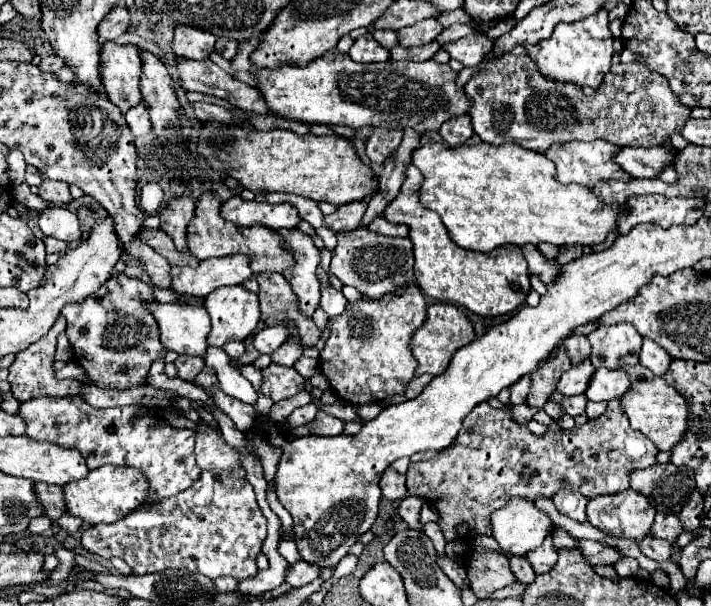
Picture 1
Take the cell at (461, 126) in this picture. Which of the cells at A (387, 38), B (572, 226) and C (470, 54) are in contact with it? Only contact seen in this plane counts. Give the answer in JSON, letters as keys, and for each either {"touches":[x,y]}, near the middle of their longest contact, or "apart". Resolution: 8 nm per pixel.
{"A":"apart","B":{"touches":[453,146]},"C":"apart"}

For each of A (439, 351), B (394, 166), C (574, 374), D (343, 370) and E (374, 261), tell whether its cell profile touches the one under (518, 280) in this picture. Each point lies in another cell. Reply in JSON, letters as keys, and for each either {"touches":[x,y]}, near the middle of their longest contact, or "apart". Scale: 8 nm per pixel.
{"A":{"touches":[452,303]},"B":{"touches":[399,189]},"C":"apart","D":{"touches":[420,288]},"E":{"touches":[413,258]}}

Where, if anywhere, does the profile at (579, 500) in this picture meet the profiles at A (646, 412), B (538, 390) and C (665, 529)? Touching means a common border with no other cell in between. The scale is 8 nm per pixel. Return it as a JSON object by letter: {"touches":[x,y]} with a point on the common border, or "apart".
{"A":"apart","B":"apart","C":"apart"}

